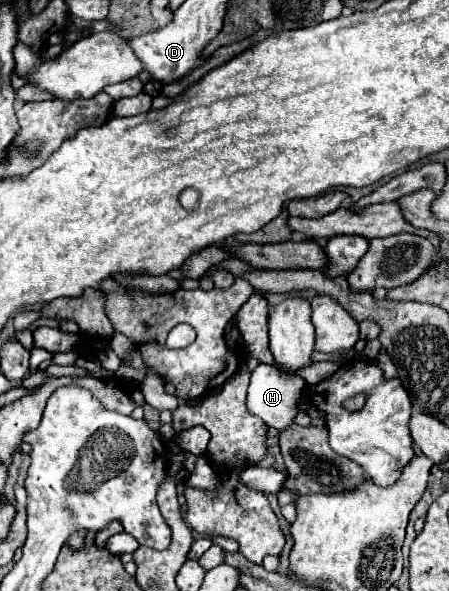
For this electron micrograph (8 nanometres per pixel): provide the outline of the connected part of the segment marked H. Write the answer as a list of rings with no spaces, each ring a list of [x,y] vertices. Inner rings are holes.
[[[260,363],[250,377],[250,387],[248,387],[248,397],[246,397],[246,405],[248,411],[256,417],[260,417],[268,427],[272,429],[286,429],[286,425],[290,425],[294,421],[294,403],[298,403],[298,395],[304,389],[304,385],[308,385],[302,377],[294,377],[294,375],[286,375],[280,369],[276,369],[274,365],[264,365]]]

